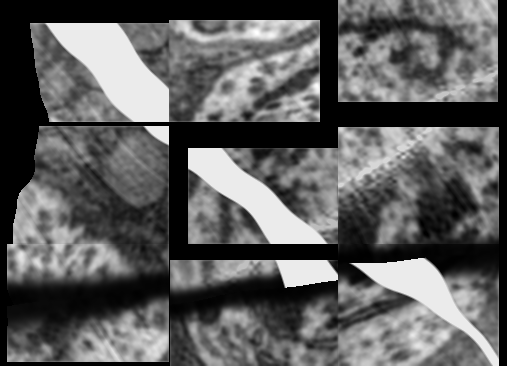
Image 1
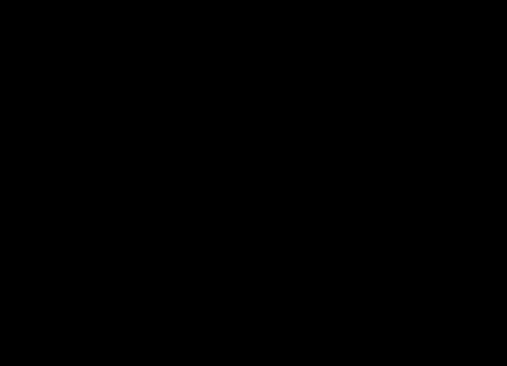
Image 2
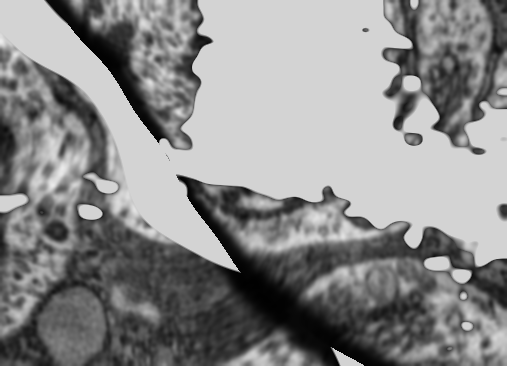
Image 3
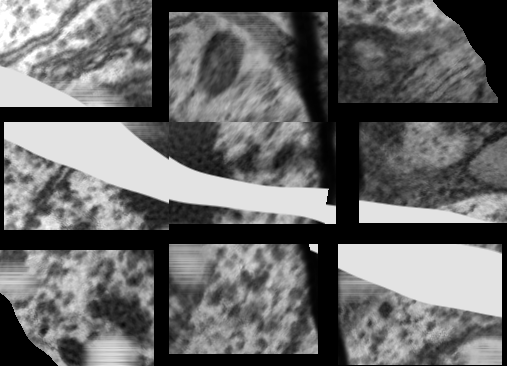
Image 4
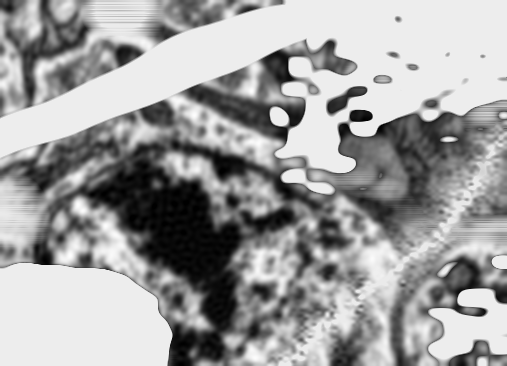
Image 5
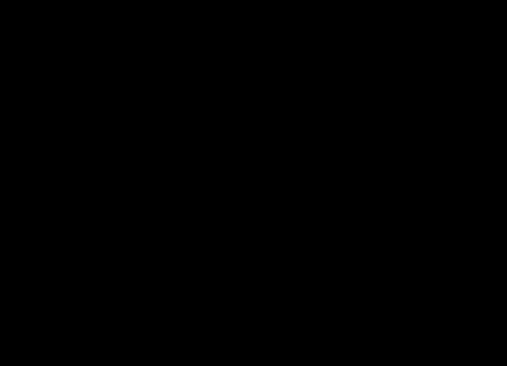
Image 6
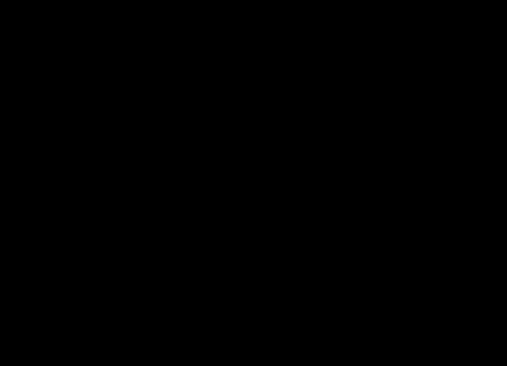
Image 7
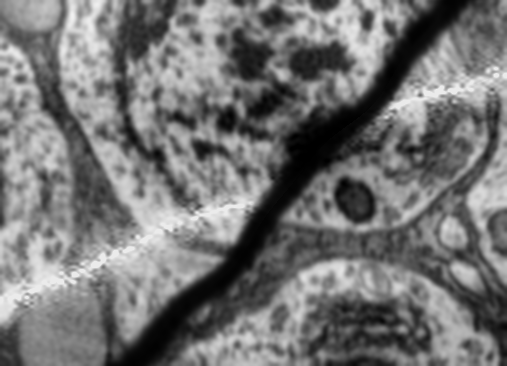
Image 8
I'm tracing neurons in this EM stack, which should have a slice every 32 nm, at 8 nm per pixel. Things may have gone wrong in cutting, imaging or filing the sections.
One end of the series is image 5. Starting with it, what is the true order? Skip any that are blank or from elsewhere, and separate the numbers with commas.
5, 1, 3, 4, 8

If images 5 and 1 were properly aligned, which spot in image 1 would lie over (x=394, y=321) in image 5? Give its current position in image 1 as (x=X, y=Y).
(x=300, y=42)

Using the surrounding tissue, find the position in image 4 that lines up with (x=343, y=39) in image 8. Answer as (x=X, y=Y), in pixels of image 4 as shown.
(x=83, y=311)

